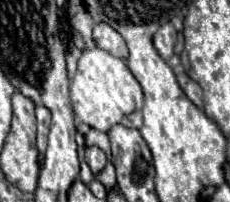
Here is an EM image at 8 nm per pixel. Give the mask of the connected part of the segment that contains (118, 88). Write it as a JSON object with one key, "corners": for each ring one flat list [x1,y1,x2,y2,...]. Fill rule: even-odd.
{"corners":[[95,47,83,51,83,55,79,57,77,73,71,81,71,105,81,123,97,131,109,131,125,115,143,107,143,91,125,61]]}

